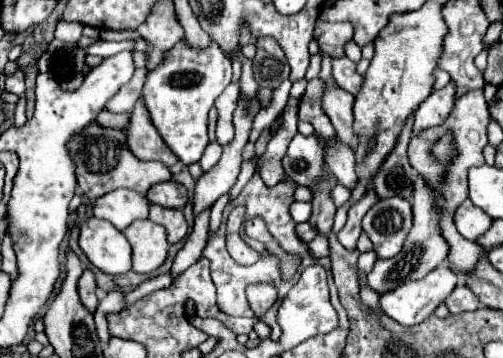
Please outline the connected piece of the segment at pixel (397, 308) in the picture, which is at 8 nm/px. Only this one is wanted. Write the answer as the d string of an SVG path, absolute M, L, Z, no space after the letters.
M440 265L420 281L410 281L408 285L400 285L400 289L392 289L392 293L384 293L380 297L380 309L400 325L418 325L426 317L430 317L440 303L444 303L444 299L452 293L454 287L456 275L448 267Z

